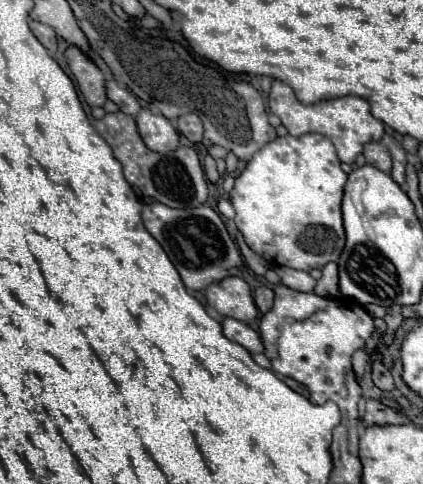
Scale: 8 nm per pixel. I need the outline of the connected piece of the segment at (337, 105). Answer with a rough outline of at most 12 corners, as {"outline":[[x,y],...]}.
{"outline":[[273,79],[269,109],[293,137],[327,135],[349,165],[383,123],[353,95],[303,105]]}

